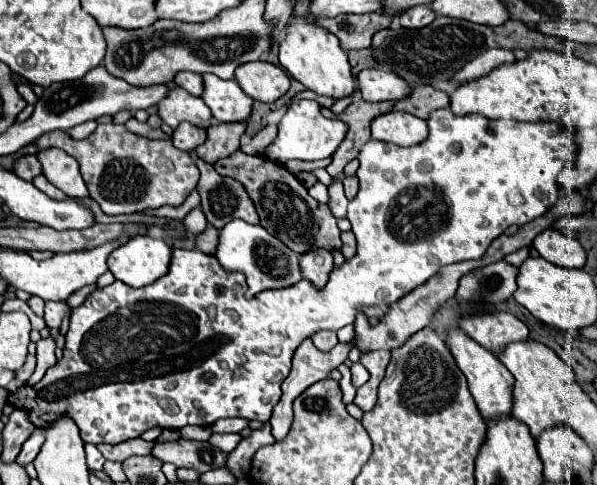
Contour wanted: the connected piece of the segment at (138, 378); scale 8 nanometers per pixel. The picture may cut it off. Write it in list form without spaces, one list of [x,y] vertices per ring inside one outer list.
[[[450,107],[432,111],[430,117],[426,119],[428,125],[428,137],[422,143],[416,143],[412,147],[400,147],[400,145],[392,145],[392,143],[384,143],[384,141],[374,141],[370,139],[358,153],[358,161],[360,167],[356,171],[356,177],[360,179],[360,189],[358,195],[348,203],[348,211],[346,218],[351,223],[357,247],[356,255],[352,259],[346,259],[340,267],[334,267],[330,271],[328,283],[318,289],[312,281],[308,279],[300,279],[298,283],[294,283],[292,287],[284,287],[284,289],[268,289],[262,291],[260,295],[246,299],[246,283],[244,283],[244,275],[240,273],[228,273],[220,267],[220,263],[216,263],[214,255],[206,255],[198,249],[194,251],[186,251],[186,249],[174,249],[172,253],[172,263],[170,269],[164,277],[160,277],[158,281],[154,281],[152,285],[146,285],[142,289],[134,289],[128,287],[122,281],[114,281],[112,285],[104,287],[104,289],[96,289],[90,293],[90,297],[78,307],[74,309],[74,315],[70,315],[70,329],[66,333],[66,345],[64,345],[64,357],[46,371],[46,375],[42,377],[40,383],[36,383],[34,387],[22,385],[18,387],[18,409],[28,409],[30,411],[30,419],[36,427],[44,427],[40,423],[52,423],[54,419],[58,419],[60,415],[70,415],[78,429],[80,435],[86,443],[122,443],[126,439],[134,439],[140,437],[146,429],[150,427],[160,427],[160,429],[182,429],[186,425],[212,425],[216,419],[222,417],[246,417],[246,419],[256,419],[266,423],[272,415],[274,405],[280,401],[282,397],[282,381],[288,377],[292,365],[290,359],[296,351],[296,347],[306,339],[312,337],[316,331],[322,329],[330,329],[330,331],[338,331],[348,323],[354,323],[356,313],[362,307],[370,307],[370,305],[378,305],[378,307],[390,307],[396,301],[400,301],[404,295],[408,295],[410,291],[414,291],[416,287],[424,285],[432,275],[436,275],[444,265],[450,263],[458,263],[464,259],[480,259],[488,245],[500,237],[510,225],[526,225],[530,221],[534,221],[536,217],[542,217],[550,207],[554,207],[560,199],[562,187],[558,183],[558,175],[564,171],[566,165],[572,163],[574,155],[576,155],[576,143],[574,143],[574,135],[570,129],[562,127],[560,123],[554,121],[534,121],[534,123],[522,123],[522,121],[514,121],[514,119],[488,119],[484,115],[478,113],[470,113],[470,115],[454,115],[450,111]]]

